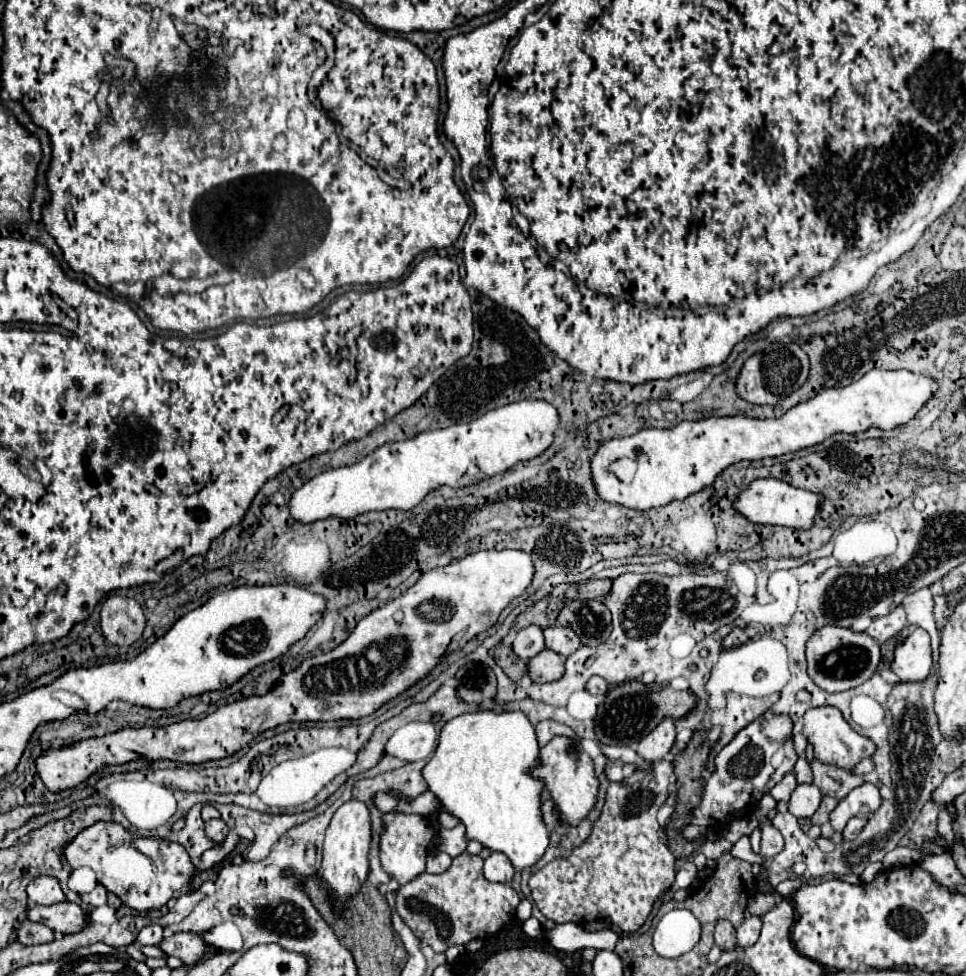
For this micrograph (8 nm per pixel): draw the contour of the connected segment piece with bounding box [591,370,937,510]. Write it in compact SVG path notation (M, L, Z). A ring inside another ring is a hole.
M869 370L861 380L845 386L845 388L827 388L819 392L813 400L797 404L789 408L781 418L769 420L755 420L747 416L733 416L733 418L707 418L699 422L679 422L671 430L657 430L657 428L643 428L633 436L613 438L597 450L591 460L593 470L593 484L603 500L615 502L635 510L649 510L657 506L665 506L673 500L685 500L687 496L701 492L703 488L711 486L715 478L731 464L741 460L763 460L763 458L777 458L789 452L797 452L801 448L809 448L821 444L829 436L837 432L865 432L869 428L879 430L895 430L909 424L915 414L937 394L937 382L919 376L909 370Z

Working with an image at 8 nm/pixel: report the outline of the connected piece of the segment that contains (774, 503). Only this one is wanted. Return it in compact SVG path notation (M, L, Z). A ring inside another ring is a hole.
M765 478L765 480L755 480L751 486L743 492L739 492L735 500L735 510L741 512L747 520L753 524L769 524L769 526L789 526L797 530L807 530L813 526L815 516L819 514L823 506L823 496L805 488L795 488L783 480L775 478Z

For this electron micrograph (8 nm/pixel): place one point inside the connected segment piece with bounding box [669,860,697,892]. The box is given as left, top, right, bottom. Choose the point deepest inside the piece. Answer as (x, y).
(685, 876)

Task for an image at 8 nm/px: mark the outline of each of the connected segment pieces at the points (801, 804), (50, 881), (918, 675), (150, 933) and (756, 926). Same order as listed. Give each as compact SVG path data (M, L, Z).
M801 784L795 788L789 800L789 812L797 818L811 818L821 804L821 790L813 784Z
M39 876L27 886L29 902L31 904L41 904L41 906L51 906L57 902L65 902L65 894L59 886L59 880L53 876Z
M923 628L911 630L911 634L897 646L891 670L903 682L925 680L931 672L931 638Z
M151 924L151 926L145 926L139 934L137 934L137 942L143 946L143 944L161 944L163 940L163 926L159 924Z
M751 916L747 918L739 928L737 928L737 946L747 948L753 946L757 942L761 934L761 918L759 916Z

